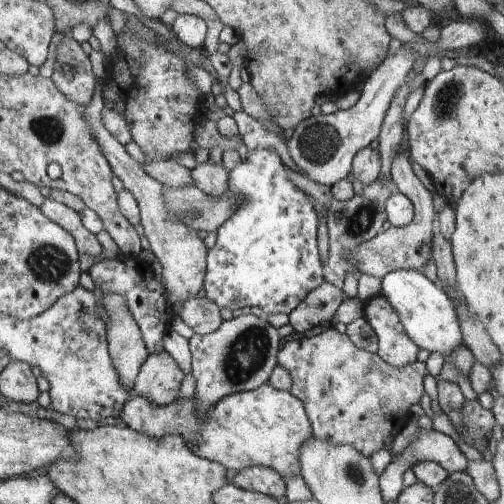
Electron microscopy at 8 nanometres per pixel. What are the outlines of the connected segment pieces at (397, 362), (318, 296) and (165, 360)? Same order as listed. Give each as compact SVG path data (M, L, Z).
M380 294L365 306L365 317L377 337L377 354L394 367L404 367L417 361L418 346L401 326L395 309Z
M323 283L312 290L303 302L289 315L290 325L294 331L302 334L318 326L324 320L330 320L336 315L338 308L344 302L344 292L339 287Z
M150 353L139 371L134 396L146 398L158 407L170 405L179 398L182 378L182 368L170 354Z

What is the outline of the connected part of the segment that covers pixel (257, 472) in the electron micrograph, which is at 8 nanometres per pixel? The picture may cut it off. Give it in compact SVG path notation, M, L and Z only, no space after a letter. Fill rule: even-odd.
M256 466L239 471L232 484L241 490L258 492L274 499L284 499L286 495L285 480L272 468Z

